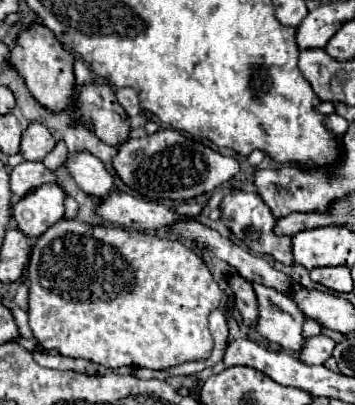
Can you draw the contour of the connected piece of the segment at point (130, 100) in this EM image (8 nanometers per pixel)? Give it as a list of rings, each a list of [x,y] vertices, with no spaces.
[[[124,87],[124,89],[118,89],[116,91],[116,97],[118,97],[118,103],[126,109],[126,113],[130,117],[136,117],[140,113],[140,107],[138,107],[138,95],[134,89],[130,87]]]

